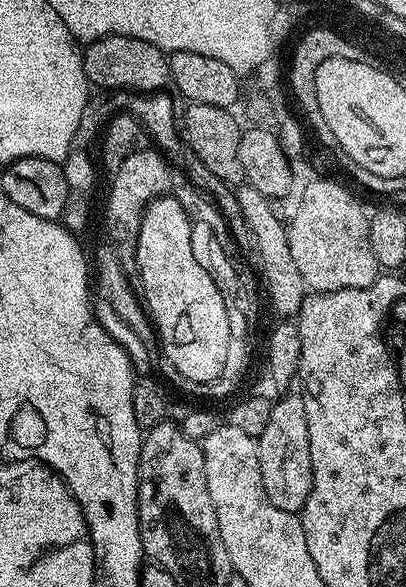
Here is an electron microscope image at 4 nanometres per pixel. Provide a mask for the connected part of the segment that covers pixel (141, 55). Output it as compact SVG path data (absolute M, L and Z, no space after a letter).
M110 35L89 43L82 55L87 81L95 87L128 88L127 90L134 92L155 93L171 85L171 68L167 53L146 40Z

